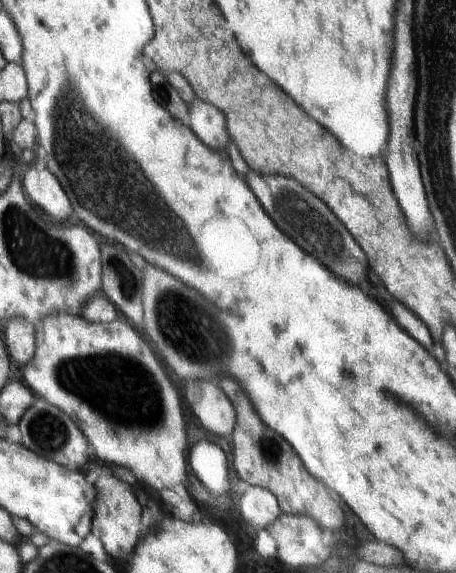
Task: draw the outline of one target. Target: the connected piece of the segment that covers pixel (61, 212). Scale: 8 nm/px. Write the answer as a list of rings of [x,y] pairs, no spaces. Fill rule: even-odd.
[[[32,163],[25,166],[21,176],[22,186],[34,205],[44,210],[44,214],[52,216],[52,220],[66,220],[72,214],[70,200],[56,176],[47,168],[43,169],[38,170]]]

